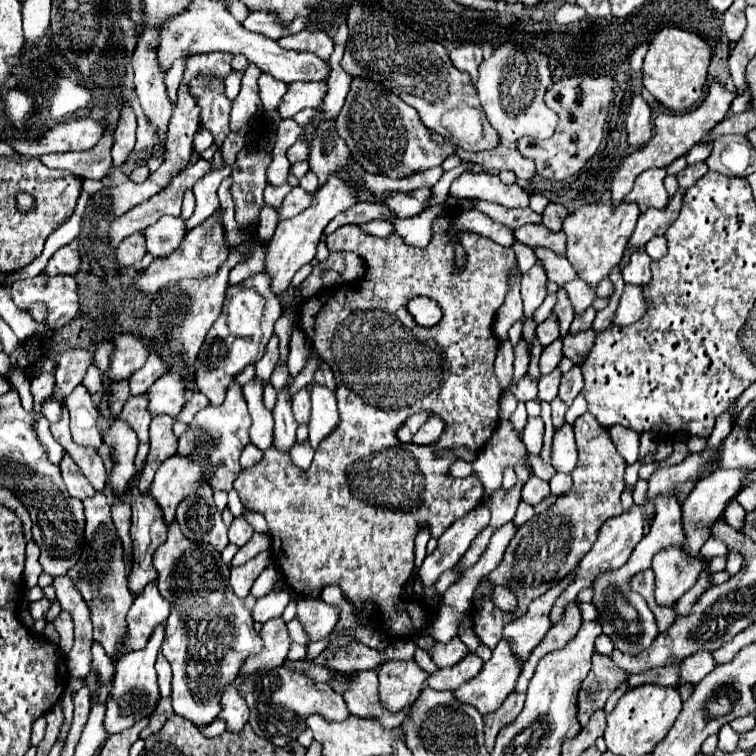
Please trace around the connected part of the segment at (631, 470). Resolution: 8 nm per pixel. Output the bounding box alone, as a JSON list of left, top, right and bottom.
[624,454,654,488]

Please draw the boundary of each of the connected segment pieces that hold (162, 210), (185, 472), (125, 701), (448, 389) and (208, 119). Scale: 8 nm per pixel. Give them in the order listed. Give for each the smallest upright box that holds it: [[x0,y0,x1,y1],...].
[[106,158,210,248],[150,454,210,524],[104,624,164,734],[234,212,516,640],[190,76,232,146]]

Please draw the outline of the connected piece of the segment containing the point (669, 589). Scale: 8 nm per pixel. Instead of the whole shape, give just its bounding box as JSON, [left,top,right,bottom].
[652,546,704,606]

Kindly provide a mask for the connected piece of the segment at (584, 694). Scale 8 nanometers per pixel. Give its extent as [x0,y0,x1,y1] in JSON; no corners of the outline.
[578,654,628,726]

